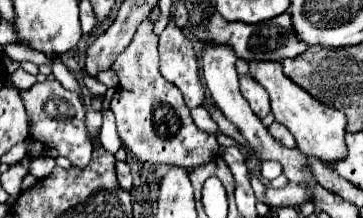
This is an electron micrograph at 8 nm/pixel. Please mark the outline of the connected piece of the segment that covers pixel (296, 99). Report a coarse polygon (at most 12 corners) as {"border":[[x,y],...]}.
{"border":[[249,62],[299,152],[347,158],[347,118],[315,100],[279,62]]}

